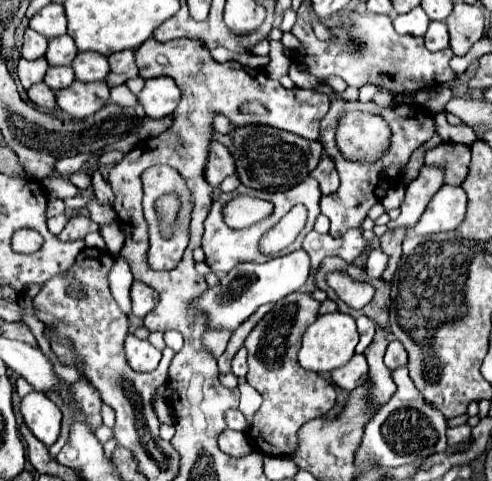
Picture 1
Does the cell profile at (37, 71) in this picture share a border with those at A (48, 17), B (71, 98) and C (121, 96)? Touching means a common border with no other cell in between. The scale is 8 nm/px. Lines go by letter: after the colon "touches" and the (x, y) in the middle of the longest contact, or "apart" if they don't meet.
A: apart
B: apart
C: apart

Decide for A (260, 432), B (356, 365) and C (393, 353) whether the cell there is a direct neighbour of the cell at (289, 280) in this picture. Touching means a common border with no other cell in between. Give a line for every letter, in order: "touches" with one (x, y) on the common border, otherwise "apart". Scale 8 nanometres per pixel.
A: touches (284, 296)
B: apart
C: apart

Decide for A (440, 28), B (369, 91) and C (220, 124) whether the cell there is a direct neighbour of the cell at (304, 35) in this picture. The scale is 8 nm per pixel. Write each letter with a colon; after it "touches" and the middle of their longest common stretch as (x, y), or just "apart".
A: touches (432, 50)
B: touches (374, 83)
C: apart

